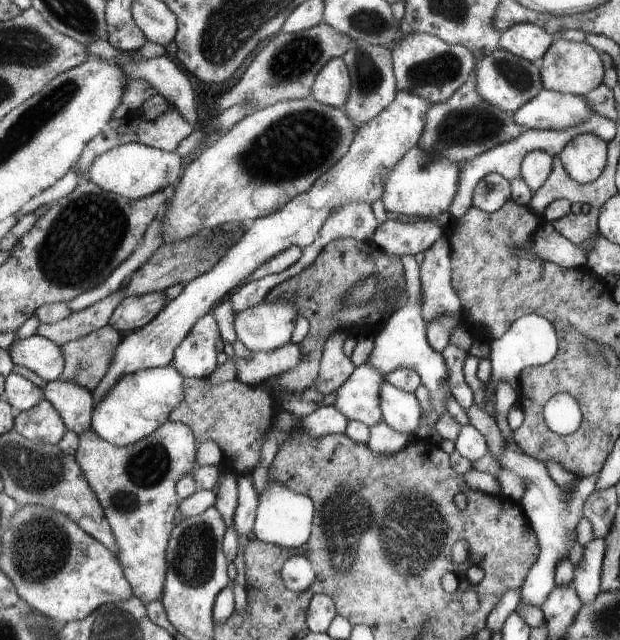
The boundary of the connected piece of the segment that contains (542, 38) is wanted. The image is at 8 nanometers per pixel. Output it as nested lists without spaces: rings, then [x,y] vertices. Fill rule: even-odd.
[[[520,22],[503,31],[500,48],[538,64],[552,42],[552,35],[545,28],[535,23]]]

